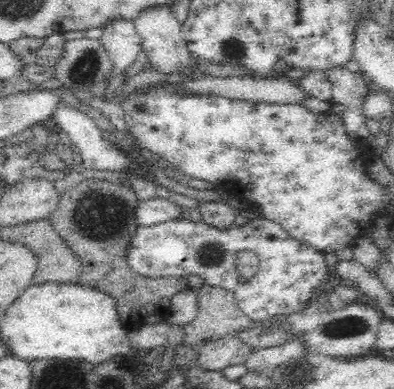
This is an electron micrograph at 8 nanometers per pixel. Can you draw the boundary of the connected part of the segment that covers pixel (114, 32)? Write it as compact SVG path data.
M112 18L104 24L100 41L113 62L108 81L120 77L122 73L136 62L142 51L141 38L136 32L133 22L126 18Z

